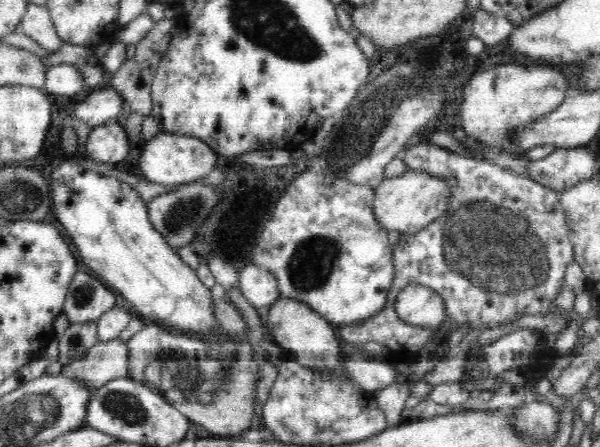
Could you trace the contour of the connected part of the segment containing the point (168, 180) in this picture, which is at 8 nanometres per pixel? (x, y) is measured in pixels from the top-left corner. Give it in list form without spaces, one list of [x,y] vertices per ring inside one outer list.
[[[160,131],[145,141],[138,153],[138,164],[144,176],[151,182],[181,185],[208,176],[208,173],[218,166],[218,154],[202,139]]]

